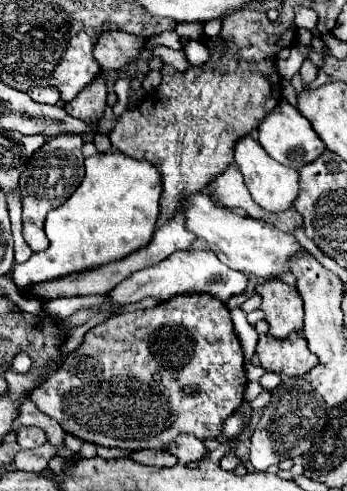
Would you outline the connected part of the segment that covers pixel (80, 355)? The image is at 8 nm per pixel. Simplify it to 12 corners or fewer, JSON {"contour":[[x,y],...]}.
{"contour":[[227,304],[113,314],[29,398],[83,442],[217,438],[245,356]]}

